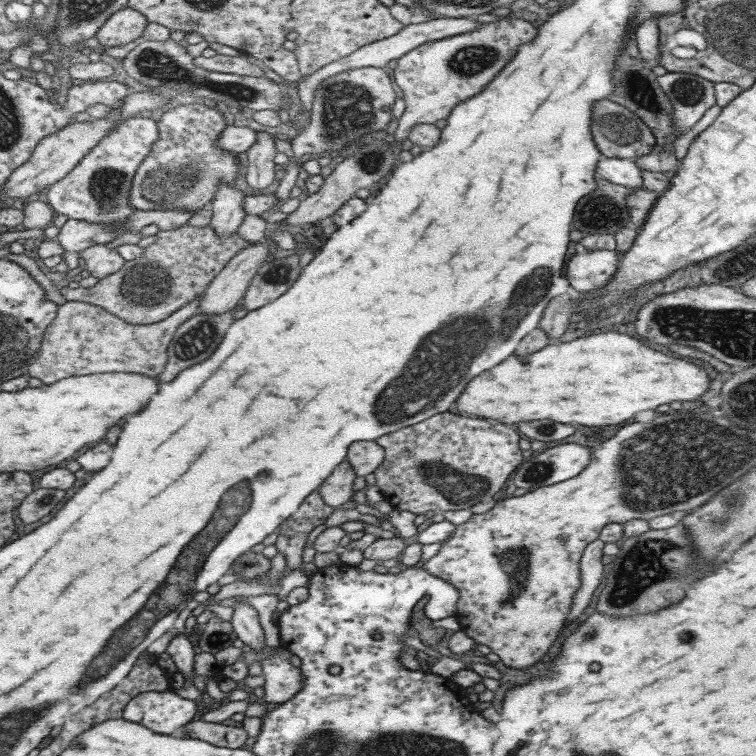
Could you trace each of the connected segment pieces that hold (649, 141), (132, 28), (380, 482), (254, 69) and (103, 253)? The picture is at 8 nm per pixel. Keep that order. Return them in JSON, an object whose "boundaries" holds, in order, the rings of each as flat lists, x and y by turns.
{"boundaries":[[[608,98,598,100,598,102,594,104,591,126,594,142,596,143,598,150,603,154,604,157,626,158,635,160,640,155,650,154,652,147,657,144,657,140,655,139,651,128,636,113,633,113,625,106,611,101]],[[126,6,114,13,95,36,105,48,122,46,141,39,148,24,140,12]],[[452,410,435,414,423,422,418,422,418,425,404,427,376,440,385,453,384,462,374,471,376,486,395,509,408,510,416,515,428,510,442,513,470,508,478,502,494,498,508,477,526,459,527,454,521,450,519,444,521,438,516,430,504,424,490,424,486,420,466,418]],[[215,54,213,57,206,58,200,55,195,58,195,63,206,70,223,72,224,74,238,74,262,78,265,73,258,66,250,63,246,55,226,56]],[[96,245,82,250,79,256,85,260,85,268,94,278,105,279,109,274,118,272,126,262,125,258,106,245]]]}

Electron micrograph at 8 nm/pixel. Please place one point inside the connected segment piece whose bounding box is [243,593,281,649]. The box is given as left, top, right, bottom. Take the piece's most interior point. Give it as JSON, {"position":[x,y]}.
{"position":[265,604]}

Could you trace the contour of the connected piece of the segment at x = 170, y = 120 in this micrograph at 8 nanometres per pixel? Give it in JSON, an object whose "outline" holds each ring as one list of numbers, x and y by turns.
{"outline":[[206,102,187,103,164,113,158,121,159,139,133,178,129,194,131,207,196,212,210,204,220,183,234,184,244,168,240,167,236,152,226,152,217,146,217,138,226,127,216,106]]}

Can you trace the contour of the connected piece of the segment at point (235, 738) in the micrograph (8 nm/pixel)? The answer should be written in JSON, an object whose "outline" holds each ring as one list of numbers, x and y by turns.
{"outline":[[201,718,192,720,182,727,190,738,200,739,209,742,217,747,231,749,243,748,248,740,248,733,244,727,229,726,223,723,206,722]]}

